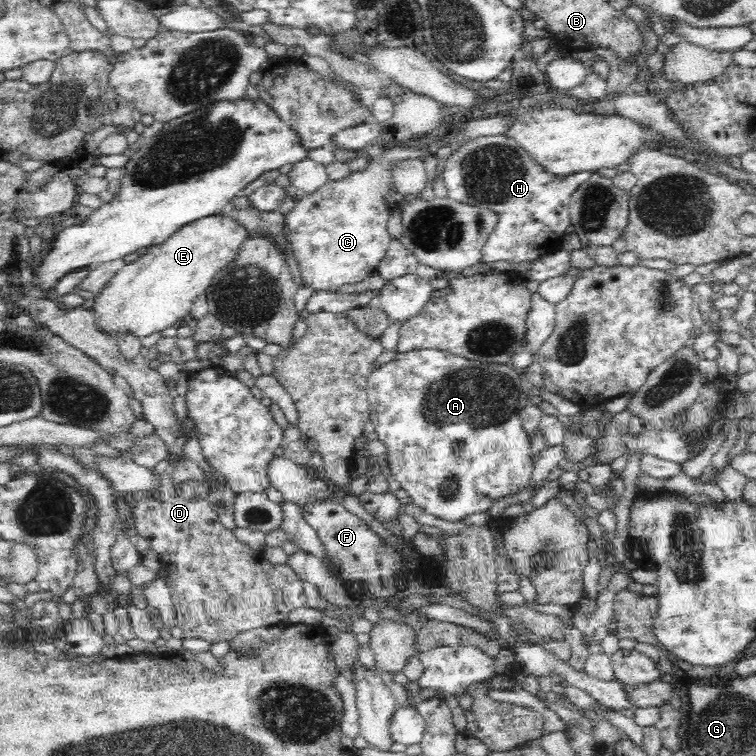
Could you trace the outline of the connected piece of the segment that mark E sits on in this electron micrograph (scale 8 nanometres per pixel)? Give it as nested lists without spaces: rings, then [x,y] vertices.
[[[218,214],[205,216],[185,224],[162,244],[148,248],[146,254],[122,267],[107,285],[89,302],[89,308],[94,313],[94,323],[99,331],[117,341],[122,335],[146,338],[158,334],[166,328],[174,327],[178,320],[185,320],[191,313],[194,302],[206,292],[214,276],[234,262],[242,244],[248,240],[249,232],[245,226],[232,218]]]

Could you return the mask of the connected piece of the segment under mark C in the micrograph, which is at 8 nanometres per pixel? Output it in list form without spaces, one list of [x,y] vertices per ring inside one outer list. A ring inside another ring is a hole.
[[[412,146],[382,147],[380,158],[368,162],[362,171],[352,171],[348,176],[338,180],[328,180],[314,192],[301,194],[294,208],[286,214],[286,226],[290,230],[290,244],[302,276],[304,288],[310,290],[338,291],[343,284],[354,284],[364,278],[376,274],[376,270],[389,247],[390,235],[387,222],[391,215],[392,206],[385,203],[383,194],[391,191],[393,182],[389,168],[396,162],[407,158],[424,160],[430,152],[428,149]]]

